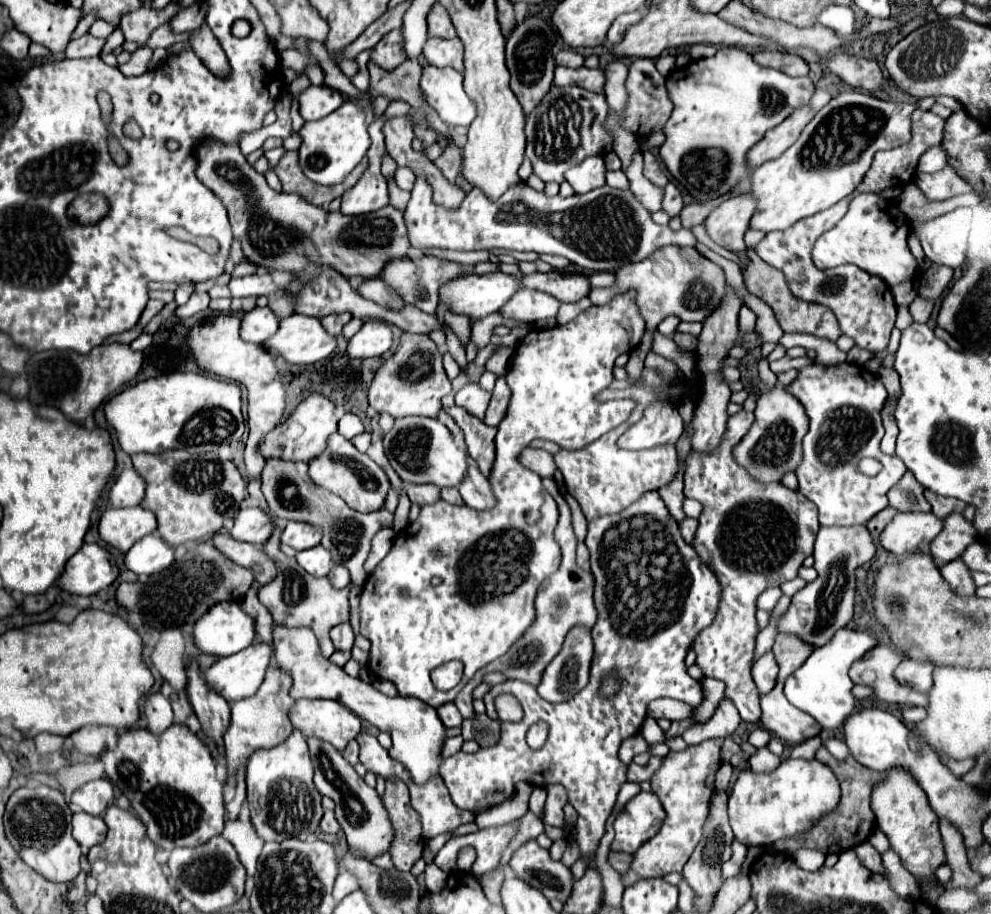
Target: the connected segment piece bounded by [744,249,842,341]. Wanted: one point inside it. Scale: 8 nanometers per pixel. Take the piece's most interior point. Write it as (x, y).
(795, 315)

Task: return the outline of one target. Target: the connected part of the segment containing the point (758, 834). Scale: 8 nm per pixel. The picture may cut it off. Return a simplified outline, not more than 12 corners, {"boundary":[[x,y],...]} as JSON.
{"boundary":[[816,759],[744,769],[730,793],[734,837],[772,845],[840,801]]}

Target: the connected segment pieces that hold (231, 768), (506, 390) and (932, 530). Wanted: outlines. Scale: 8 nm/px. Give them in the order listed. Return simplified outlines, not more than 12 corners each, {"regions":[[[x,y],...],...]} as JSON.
{"regions":[[[270,665],[252,697],[232,703],[224,735],[228,785],[258,747],[294,727],[292,677]],[[496,377],[484,423],[498,427],[508,411],[510,387]],[[896,513],[880,533],[894,555],[914,553],[942,529],[934,513]]]}

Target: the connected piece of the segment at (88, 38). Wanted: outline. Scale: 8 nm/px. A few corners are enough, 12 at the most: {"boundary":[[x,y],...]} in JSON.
{"boundary":[[86,33],[68,45],[66,57],[96,57],[104,39]]}

